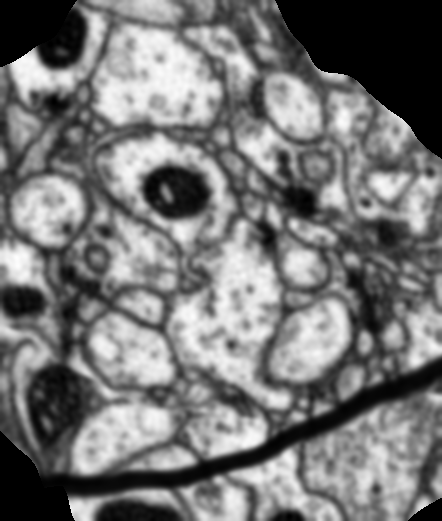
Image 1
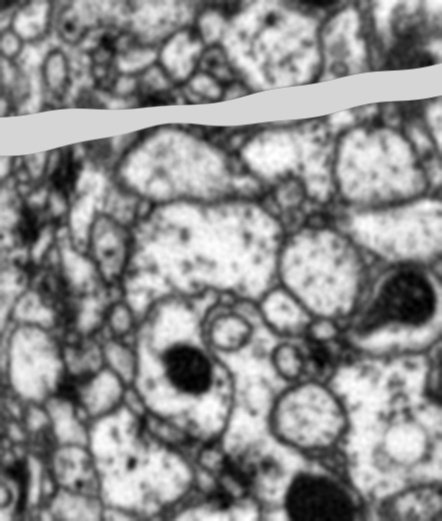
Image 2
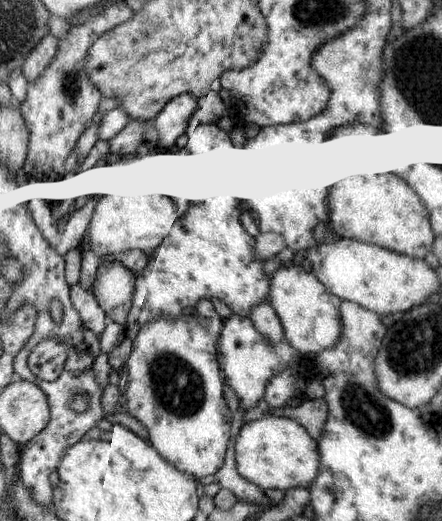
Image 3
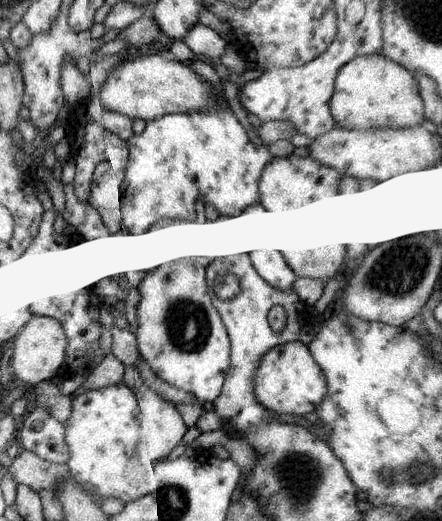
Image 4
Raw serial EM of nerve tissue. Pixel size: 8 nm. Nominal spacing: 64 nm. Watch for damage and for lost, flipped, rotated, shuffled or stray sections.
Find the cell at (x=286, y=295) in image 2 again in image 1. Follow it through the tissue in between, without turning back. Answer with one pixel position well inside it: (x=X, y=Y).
(x=147, y=307)

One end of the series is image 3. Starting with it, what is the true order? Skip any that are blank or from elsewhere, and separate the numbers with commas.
3, 1, 4, 2

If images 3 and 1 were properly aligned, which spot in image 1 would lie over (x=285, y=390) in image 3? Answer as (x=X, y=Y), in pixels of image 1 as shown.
(x=92, y=262)

